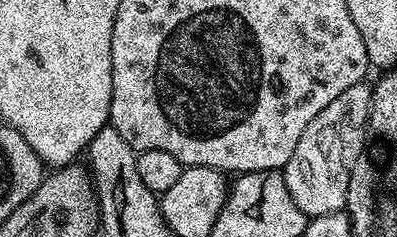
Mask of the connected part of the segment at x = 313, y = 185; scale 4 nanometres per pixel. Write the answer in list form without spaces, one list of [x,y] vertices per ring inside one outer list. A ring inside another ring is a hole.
[[[367,83],[341,91],[341,95],[337,95],[337,99],[333,99],[333,103],[329,103],[329,107],[325,107],[309,127],[305,127],[305,135],[301,135],[289,163],[281,170],[289,195],[293,195],[293,203],[301,207],[308,219],[338,213],[347,204],[353,174],[365,153],[371,91],[372,86]]]

